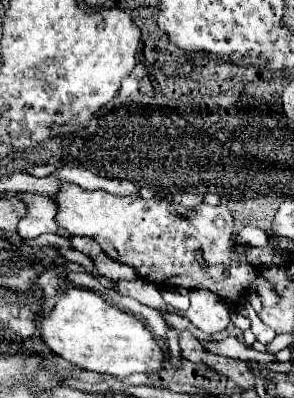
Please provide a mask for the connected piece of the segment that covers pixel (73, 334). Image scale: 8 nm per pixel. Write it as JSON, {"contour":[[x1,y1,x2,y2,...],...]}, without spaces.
{"contour":[[67,284,53,312,41,320,41,338,67,362,117,378,127,378,135,372,159,372,165,364,165,350,139,318,107,304,97,292,73,284]]}

